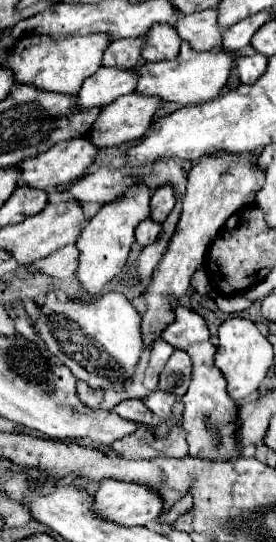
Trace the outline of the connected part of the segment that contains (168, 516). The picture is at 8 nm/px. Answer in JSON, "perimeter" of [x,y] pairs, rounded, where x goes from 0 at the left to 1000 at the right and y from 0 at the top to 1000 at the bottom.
{"perimeter":[[[678,910],[656,924],[641,924],[605,946],[591,946],[591,950],[576,954],[576,965],[591,965],[591,969],[620,969],[620,965],[634,965],[656,950],[685,946],[692,939],[699,939],[699,917],[692,917],[692,910]]]}

